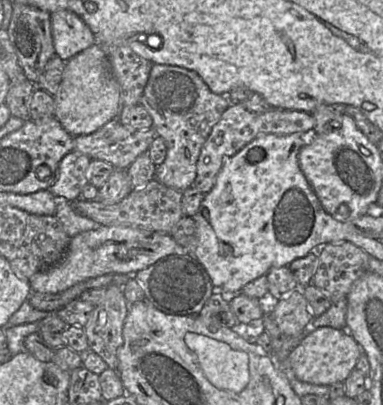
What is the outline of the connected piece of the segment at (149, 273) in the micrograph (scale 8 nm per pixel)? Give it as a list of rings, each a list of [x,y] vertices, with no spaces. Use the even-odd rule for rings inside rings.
[[[193,254],[168,255],[139,270],[134,276],[142,286],[146,300],[158,310],[171,315],[197,316],[216,291],[206,269]]]

